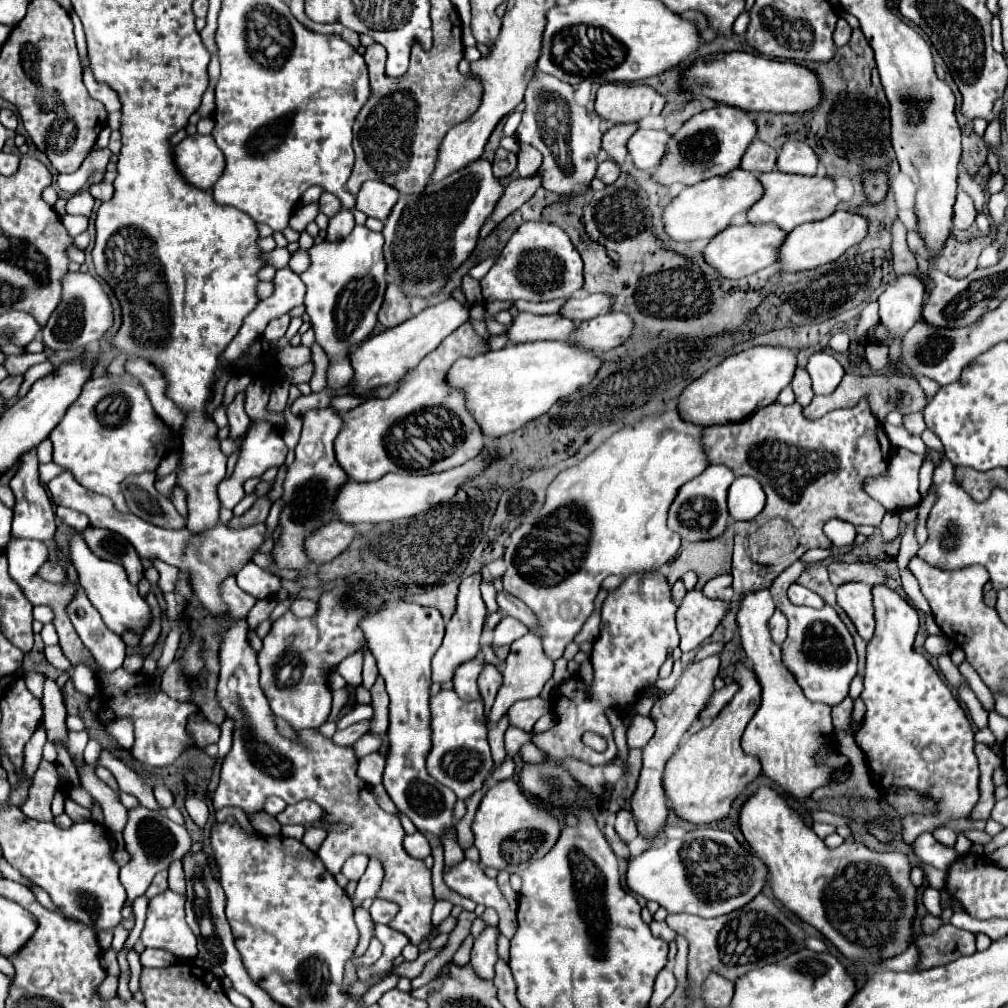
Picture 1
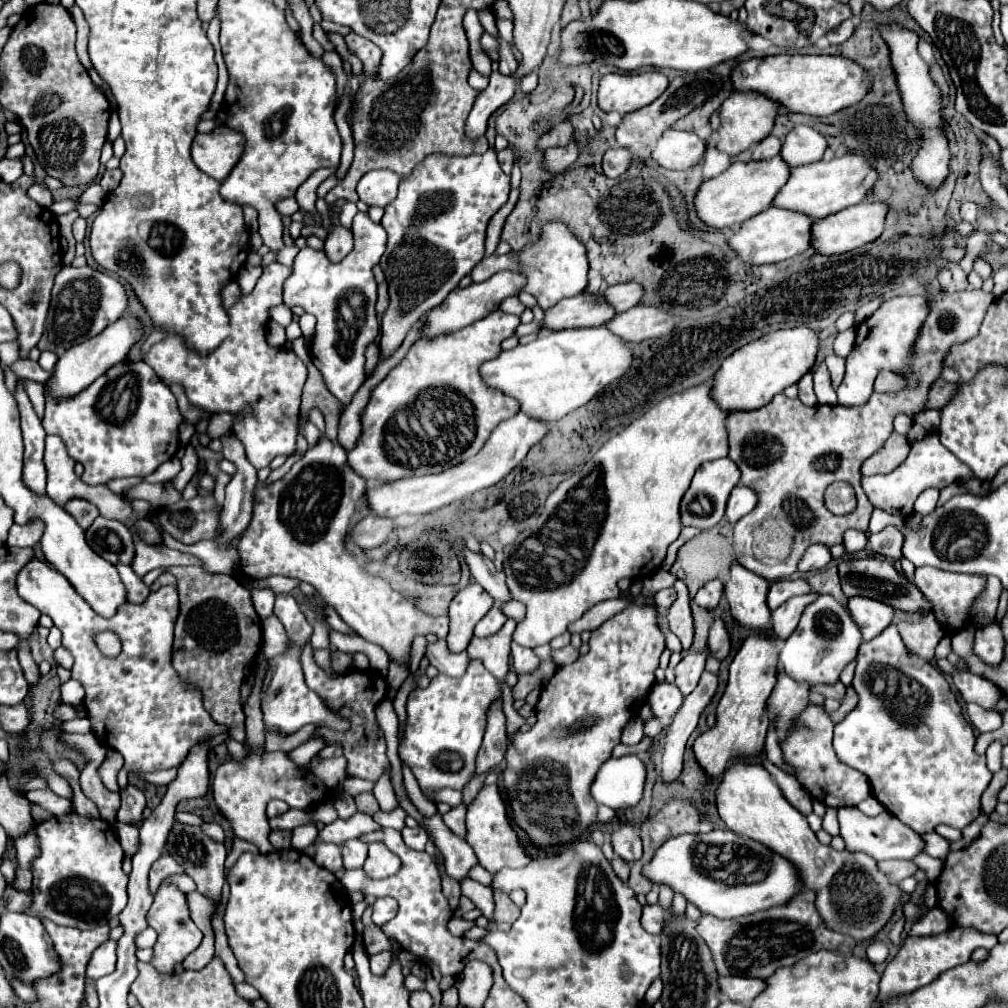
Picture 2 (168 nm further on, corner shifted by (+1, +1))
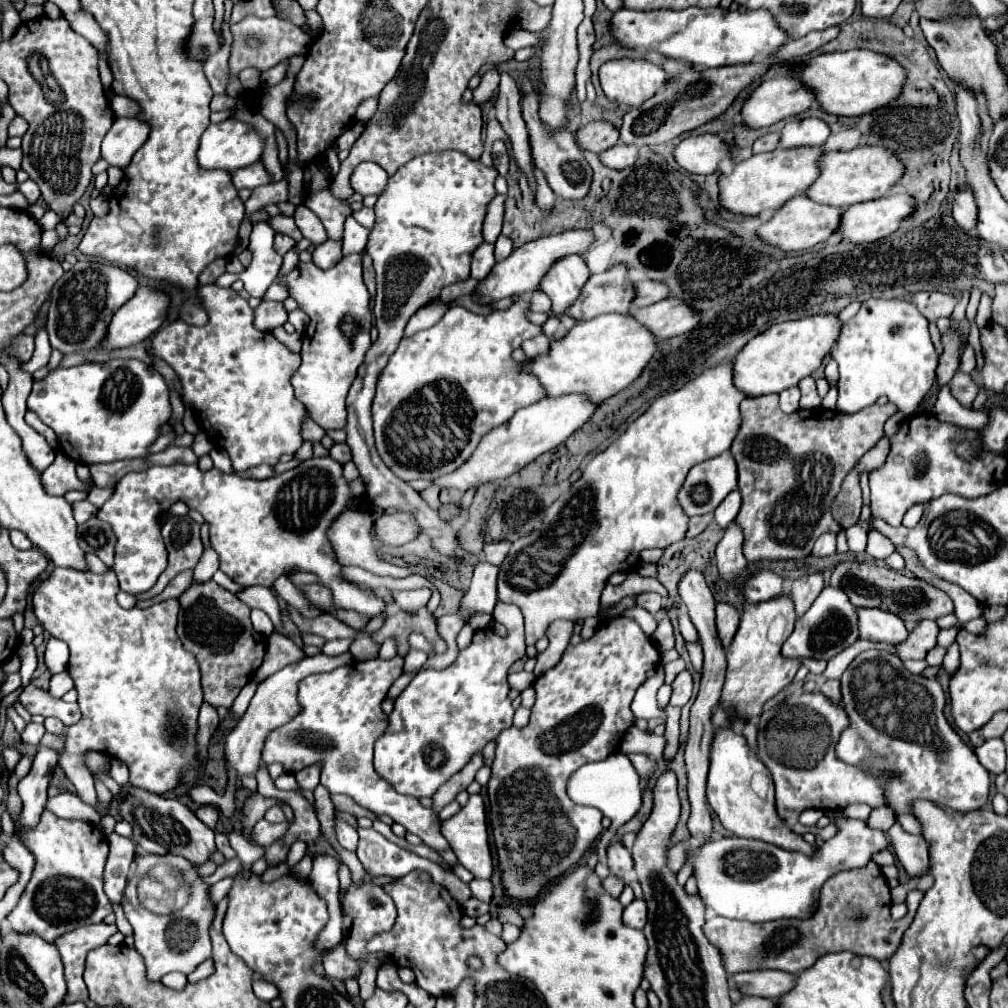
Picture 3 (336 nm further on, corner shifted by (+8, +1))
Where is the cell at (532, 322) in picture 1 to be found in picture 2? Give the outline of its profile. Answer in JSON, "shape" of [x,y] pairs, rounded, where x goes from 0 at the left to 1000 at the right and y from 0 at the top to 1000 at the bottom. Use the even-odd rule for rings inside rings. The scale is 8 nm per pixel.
{"shape":[[[575,291],[565,297],[558,297],[554,303],[542,309],[540,322],[546,328],[556,326],[573,326],[573,324],[591,324],[599,322],[611,313],[609,305],[597,297],[595,291]]]}

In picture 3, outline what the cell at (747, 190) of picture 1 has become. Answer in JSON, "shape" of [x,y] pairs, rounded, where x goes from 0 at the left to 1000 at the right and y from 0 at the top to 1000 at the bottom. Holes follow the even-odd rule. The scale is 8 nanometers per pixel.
{"shape":[[[771,146],[763,152],[747,154],[727,166],[725,172],[713,176],[713,203],[727,213],[755,213],[773,207],[781,197],[793,193],[809,180],[811,158],[816,146],[791,146],[787,150],[777,150]]]}

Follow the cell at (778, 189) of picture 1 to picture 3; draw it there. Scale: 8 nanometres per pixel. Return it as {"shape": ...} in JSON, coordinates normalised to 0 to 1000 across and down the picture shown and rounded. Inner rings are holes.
{"shape":[[[848,146],[844,150],[824,150],[813,156],[813,176],[801,186],[799,193],[814,203],[842,205],[854,199],[876,195],[894,176],[896,164],[876,146]]]}

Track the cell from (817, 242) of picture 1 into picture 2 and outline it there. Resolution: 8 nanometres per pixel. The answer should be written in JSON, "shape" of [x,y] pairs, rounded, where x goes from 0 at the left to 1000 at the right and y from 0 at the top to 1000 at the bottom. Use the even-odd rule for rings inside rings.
{"shape":[[[865,199],[865,201],[851,201],[823,215],[812,217],[806,223],[806,245],[810,245],[812,251],[815,253],[827,253],[827,251],[839,251],[859,241],[865,241],[875,233],[879,213],[881,213],[881,203],[875,199]]]}

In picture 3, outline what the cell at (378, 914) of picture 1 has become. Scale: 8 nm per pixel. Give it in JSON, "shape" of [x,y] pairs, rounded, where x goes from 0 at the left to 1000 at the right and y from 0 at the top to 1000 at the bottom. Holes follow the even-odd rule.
{"shape":[[[362,870],[362,878],[354,880],[350,876],[350,880],[344,884],[342,892],[340,892],[340,934],[344,938],[344,945],[350,951],[360,949],[362,943],[362,934],[372,928],[372,926],[380,926],[386,924],[392,916],[394,904],[390,898],[390,892],[384,890],[384,886],[376,880],[376,878],[368,878],[368,870]]]}

